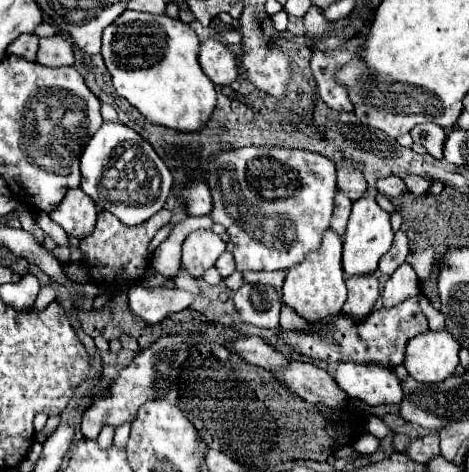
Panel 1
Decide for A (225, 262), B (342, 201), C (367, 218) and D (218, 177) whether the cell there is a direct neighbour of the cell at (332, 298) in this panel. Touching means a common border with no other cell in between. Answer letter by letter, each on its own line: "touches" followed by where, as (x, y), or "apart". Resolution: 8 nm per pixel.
A: apart
B: touches (335, 231)
C: touches (341, 257)
D: touches (311, 251)

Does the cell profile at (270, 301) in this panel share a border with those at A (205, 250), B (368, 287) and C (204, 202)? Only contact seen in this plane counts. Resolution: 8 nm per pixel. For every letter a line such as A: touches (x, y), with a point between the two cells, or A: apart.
A: apart
B: apart
C: apart

